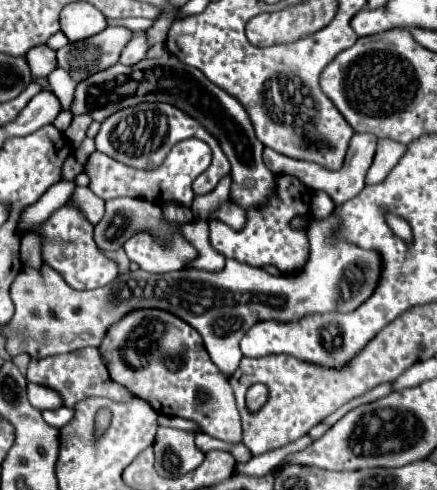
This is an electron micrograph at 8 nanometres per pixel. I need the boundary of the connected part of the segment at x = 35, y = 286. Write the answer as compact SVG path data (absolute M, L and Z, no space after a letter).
M330 215L326 219L316 219L308 227L308 243L310 243L310 259L306 259L306 265L302 269L302 279L298 275L268 275L262 269L230 261L226 259L226 267L218 273L208 273L208 271L170 271L170 273L128 273L128 275L118 275L118 279L102 289L94 291L76 291L72 289L64 277L52 269L48 263L42 263L40 269L24 267L12 287L10 295L16 305L16 313L12 321L4 327L6 335L6 349L12 355L18 353L30 353L32 357L48 357L48 355L58 355L58 353L70 353L82 347L98 347L104 333L106 325L112 325L116 317L122 317L122 313L128 313L130 309L138 307L158 307L158 309L170 309L172 313L178 313L186 323L190 323L204 339L204 345L212 357L212 361L218 365L222 373L234 373L240 365L240 359L234 359L234 343L238 343L244 333L256 325L258 321L282 321L282 323L292 323L300 321L306 315L314 313L330 313L330 311L340 311L340 313L350 313L358 305L362 305L370 293L374 291L380 275L380 257L374 251L364 251L352 243L338 241L330 243L330 235L338 229L338 217Z

